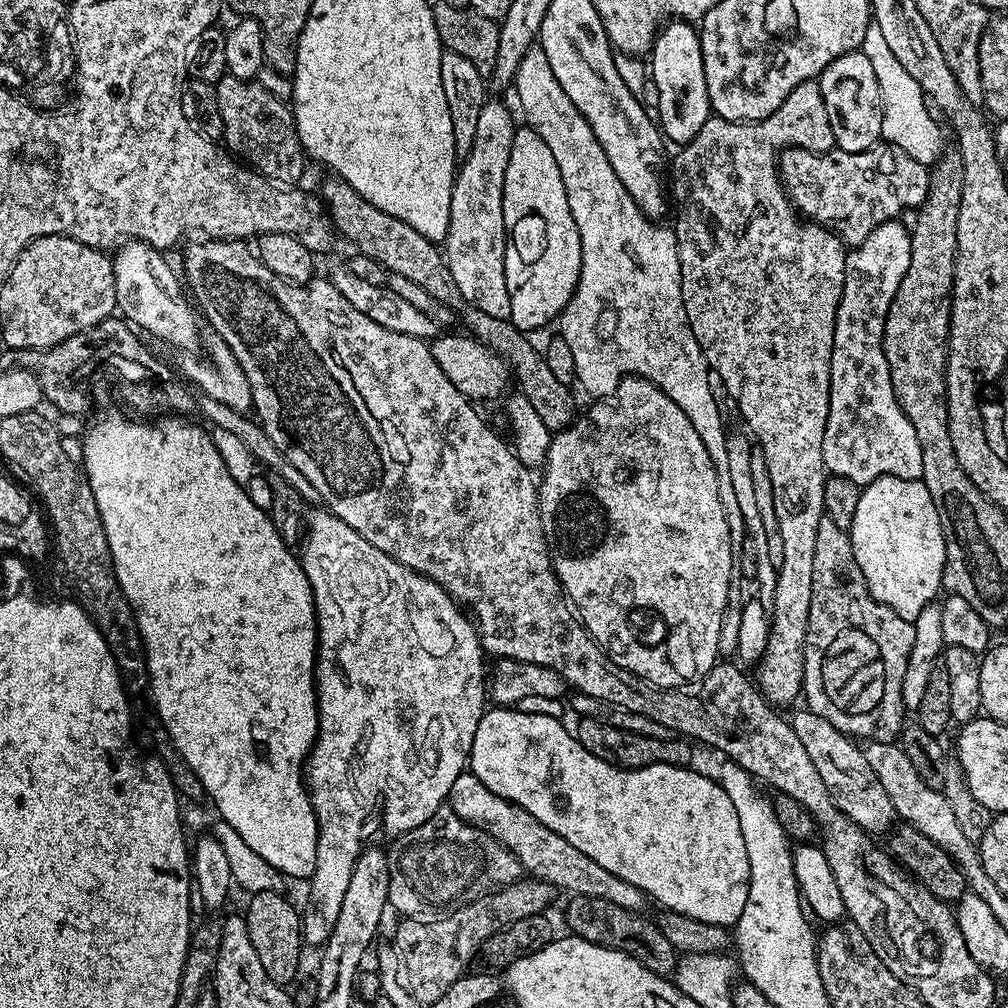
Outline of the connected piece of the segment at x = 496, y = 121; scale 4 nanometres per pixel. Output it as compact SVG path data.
M485 99L476 112L472 145L465 156L463 153L456 169L456 180L452 184L448 236L442 241L442 252L454 278L454 286L458 286L462 298L470 302L473 308L482 310L482 314L490 314L490 318L508 320L510 294L506 290L505 260L498 260L498 230L484 230L484 196L480 196L482 184L504 184L504 171L512 160L517 143L512 116L502 100Z

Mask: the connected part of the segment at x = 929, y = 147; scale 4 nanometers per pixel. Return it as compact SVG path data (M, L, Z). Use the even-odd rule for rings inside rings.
M870 26L864 31L862 51L866 54L866 58L870 58L870 66L874 66L874 78L878 78L882 106L880 140L900 147L910 158L916 159L919 163L927 166L935 165L935 160L944 152L944 136L940 133L941 121L934 115L918 82L914 82L914 78L906 74L906 66L902 66L902 62L894 58L894 50L886 46L882 30L878 30L875 26Z

